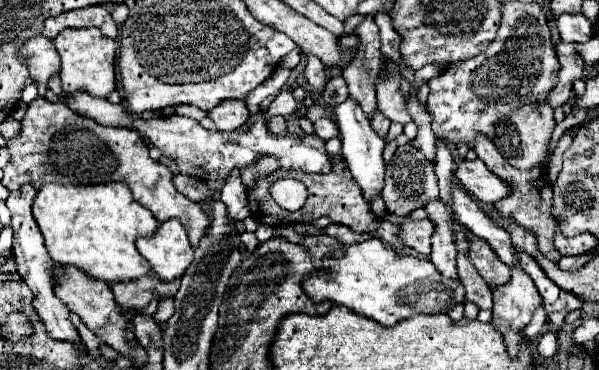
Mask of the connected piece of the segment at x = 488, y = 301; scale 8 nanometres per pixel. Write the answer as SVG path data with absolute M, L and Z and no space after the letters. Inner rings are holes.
M455 222L453 230L455 230L455 240L457 240L457 272L459 272L459 280L465 286L465 302L473 302L481 310L491 310L493 308L493 292L487 286L487 282L483 282L479 272L469 264L469 260L465 256L467 254L467 240L463 236L463 224L459 226Z

